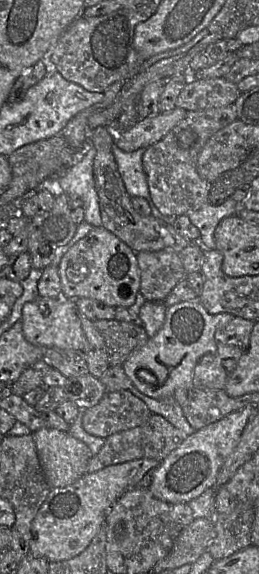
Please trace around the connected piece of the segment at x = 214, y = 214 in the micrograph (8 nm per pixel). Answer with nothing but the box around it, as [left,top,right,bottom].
[186,197,240,250]

